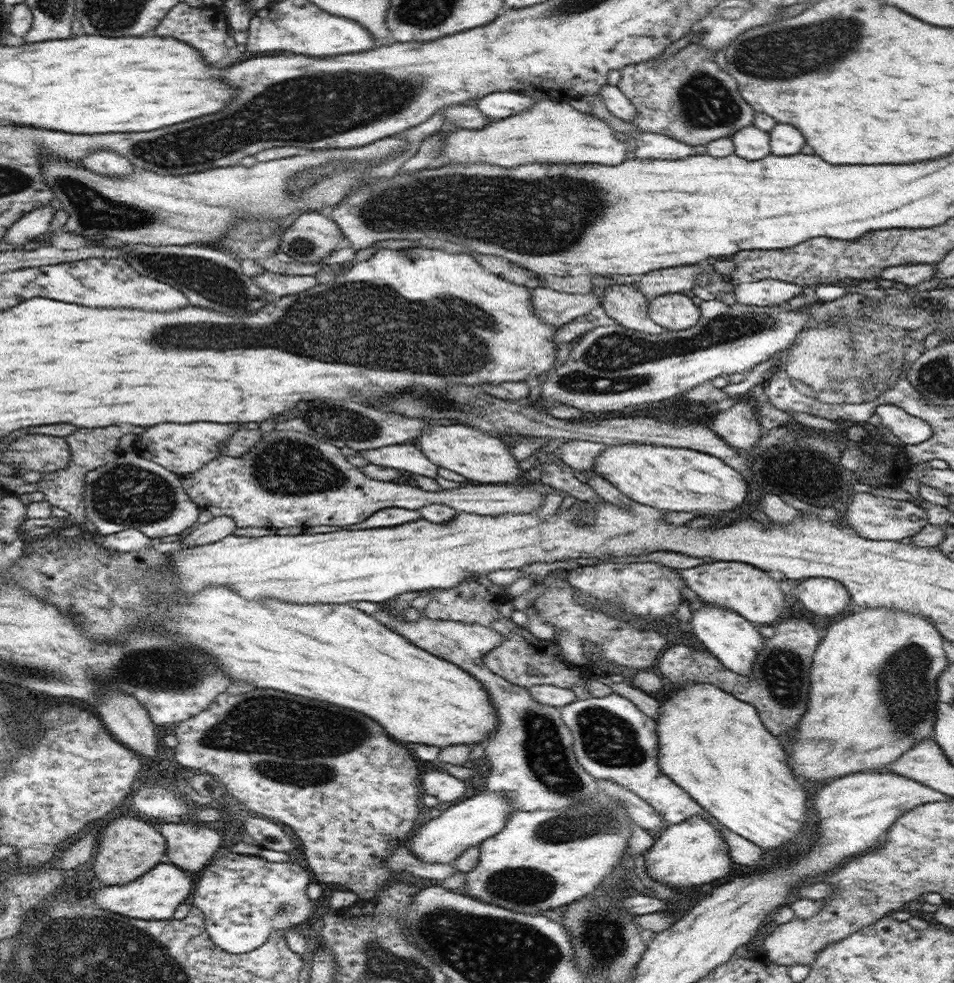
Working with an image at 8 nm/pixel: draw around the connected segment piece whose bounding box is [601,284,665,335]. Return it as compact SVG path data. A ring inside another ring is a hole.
M615 284L605 288L601 305L606 315L618 324L646 334L662 334L665 328L654 322L648 313L649 302L634 284Z

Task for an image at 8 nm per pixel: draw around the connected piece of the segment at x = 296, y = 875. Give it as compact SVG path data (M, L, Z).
M228 851L201 870L191 904L204 913L206 930L216 945L230 954L249 953L260 948L276 930L285 932L311 918L315 903L306 893L308 884L314 881L310 874L302 866L292 862L270 862L258 855Z

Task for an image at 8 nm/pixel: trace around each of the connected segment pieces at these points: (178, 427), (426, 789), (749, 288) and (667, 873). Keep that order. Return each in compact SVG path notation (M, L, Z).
M196 422L196 424L158 424L148 428L138 442L138 454L142 458L156 462L179 476L200 470L221 452L222 445L236 432L236 424L212 424L212 422Z
M424 768L421 776L422 795L435 796L440 802L452 802L464 794L464 782L448 772Z
M764 279L734 285L736 302L754 306L770 306L788 302L790 298L798 294L803 295L803 292L804 287L778 279Z
M692 816L680 824L668 824L654 844L643 853L646 874L660 884L668 884L672 888L690 888L708 884L728 875L733 875L735 863L728 854L728 844L720 836L720 832L700 816Z

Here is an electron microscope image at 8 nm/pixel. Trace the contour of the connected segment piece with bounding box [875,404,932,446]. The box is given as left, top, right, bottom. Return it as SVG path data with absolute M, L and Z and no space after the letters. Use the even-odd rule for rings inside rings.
M894 404L877 406L875 412L882 419L881 424L889 428L894 436L898 436L905 446L920 444L932 436L932 427L928 422Z

